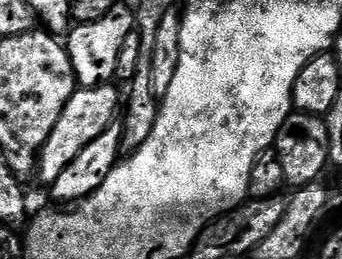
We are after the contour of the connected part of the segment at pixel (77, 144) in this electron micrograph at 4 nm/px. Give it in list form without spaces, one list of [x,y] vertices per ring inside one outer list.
[[[112,85],[80,87],[70,97],[70,101],[66,101],[66,109],[62,109],[58,125],[54,125],[38,156],[38,176],[44,185],[53,183],[58,173],[62,173],[62,169],[66,169],[66,165],[70,165],[70,161],[74,161],[74,157],[78,157],[78,153],[82,153],[82,149],[86,149],[86,145],[90,145],[90,141],[94,141],[94,137],[101,135],[117,118],[116,110],[121,110],[122,95],[120,97],[114,88]]]

